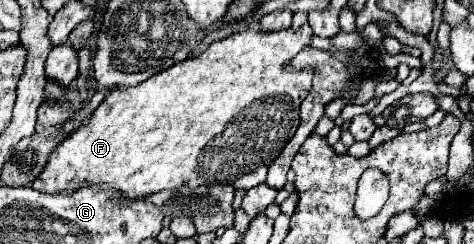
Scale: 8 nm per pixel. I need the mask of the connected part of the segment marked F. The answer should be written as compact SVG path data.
M307 22L295 32L279 30L261 34L255 30L239 30L229 38L213 42L199 56L187 58L147 78L139 86L115 86L91 114L89 122L71 132L51 152L47 166L31 186L39 192L71 194L81 186L107 184L121 194L119 198L111 198L111 202L129 206L161 190L233 184L259 166L269 166L295 134L299 126L299 106L311 90L313 78L311 68L287 72L283 66L309 44L311 34Z

